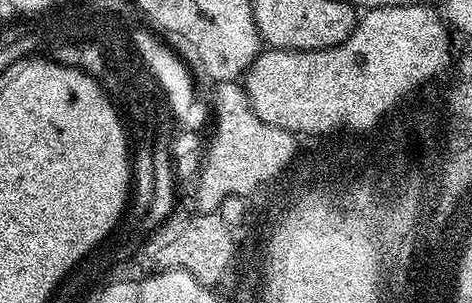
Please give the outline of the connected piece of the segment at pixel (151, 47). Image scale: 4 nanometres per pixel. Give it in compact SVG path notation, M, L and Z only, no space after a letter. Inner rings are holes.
M137 25L134 34L135 45L139 49L140 63L146 74L152 78L157 89L163 92L168 108L174 118L172 130L172 152L176 158L176 178L182 192L194 194L198 190L200 168L206 151L206 131L210 124L212 112L200 98L193 73L179 53L173 51L164 38L145 25Z

